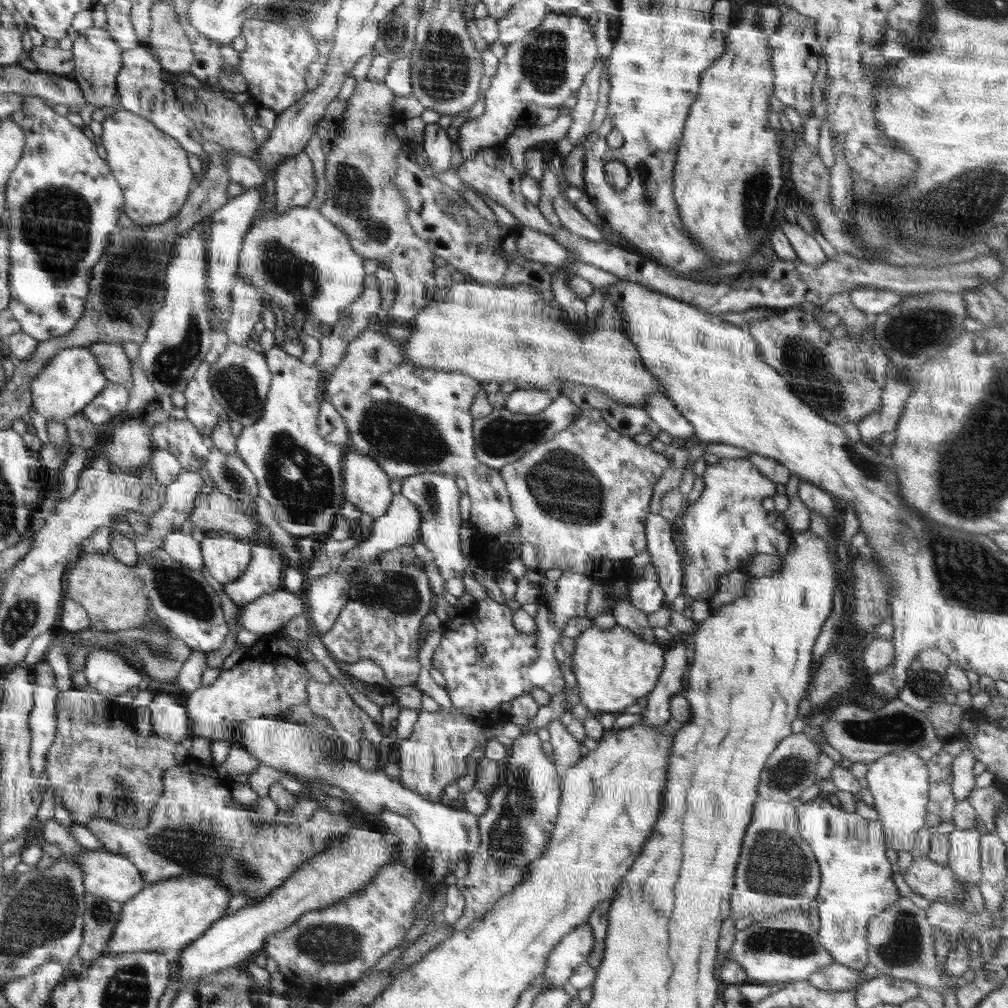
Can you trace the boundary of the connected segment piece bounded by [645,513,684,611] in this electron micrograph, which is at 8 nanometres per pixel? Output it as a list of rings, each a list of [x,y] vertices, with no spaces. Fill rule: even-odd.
[[[649,514],[646,520],[646,548],[652,557],[652,565],[658,573],[659,587],[664,591],[664,602],[672,611],[674,598],[684,593],[684,565],[680,547],[672,537],[672,522],[660,514]]]

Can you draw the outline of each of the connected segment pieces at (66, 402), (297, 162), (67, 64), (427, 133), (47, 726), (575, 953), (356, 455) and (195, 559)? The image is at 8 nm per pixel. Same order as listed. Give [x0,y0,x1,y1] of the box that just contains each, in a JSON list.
[[31,347,107,422],[274,151,315,213],[20,45,75,77],[424,123,455,173],[31,685,57,774],[534,925,594,989],[342,445,393,518],[162,528,205,572]]

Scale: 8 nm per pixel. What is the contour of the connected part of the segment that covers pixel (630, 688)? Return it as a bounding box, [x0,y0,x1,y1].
[571,623,665,713]

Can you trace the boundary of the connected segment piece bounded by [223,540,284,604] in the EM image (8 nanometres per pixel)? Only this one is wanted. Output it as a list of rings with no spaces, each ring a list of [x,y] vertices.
[[[274,542],[253,544],[253,558],[242,576],[223,584],[224,594],[234,604],[246,604],[281,589],[283,556]]]

